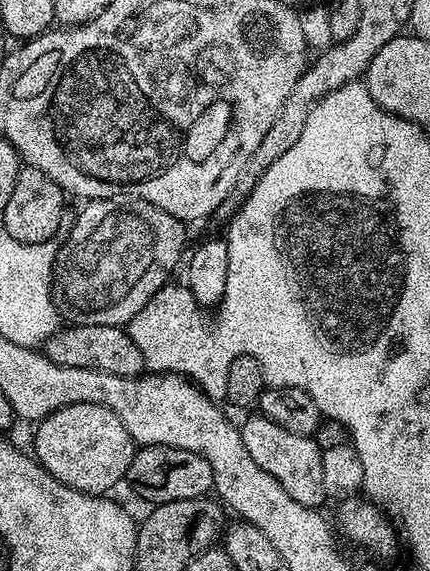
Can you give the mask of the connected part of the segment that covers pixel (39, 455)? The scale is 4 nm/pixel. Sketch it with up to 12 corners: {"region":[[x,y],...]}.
{"region":[[111,409],[40,420],[35,458],[63,485],[104,496],[135,444]]}

